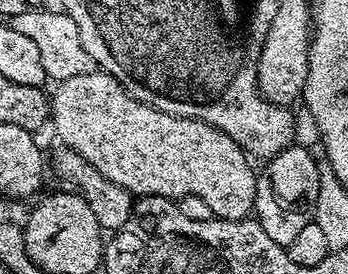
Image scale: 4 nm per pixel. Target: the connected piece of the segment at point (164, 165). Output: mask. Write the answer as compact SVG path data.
M98 69L90 71L88 75L78 75L77 77L69 77L62 80L58 84L59 87L54 92L50 92L51 100L51 117L50 126L55 126L55 131L59 134L59 143L64 147L73 149L77 153L81 153L81 157L89 161L89 165L93 165L93 169L97 169L97 173L101 173L109 181L113 181L117 185L121 185L121 189L131 192L132 196L142 197L144 195L160 195L172 201L183 201L186 195L192 195L195 199L200 199L205 206L208 207L210 214L216 219L245 219L254 212L255 209L255 182L257 178L256 168L253 169L252 160L247 152L240 149L237 141L233 141L233 137L229 137L223 131L218 131L213 125L203 122L201 119L173 117L169 113L161 113L156 107L145 105L141 101L137 101L123 88L113 76L107 74L106 71Z

